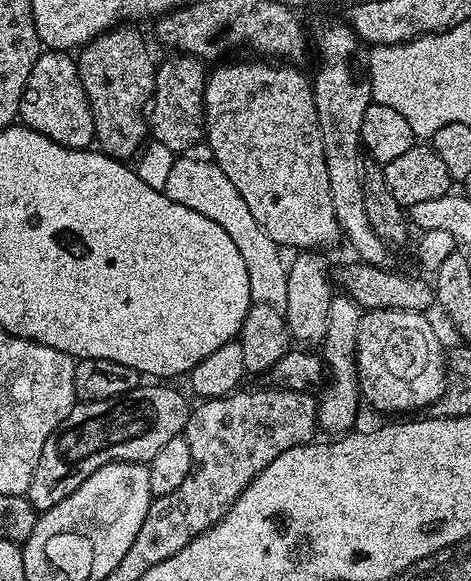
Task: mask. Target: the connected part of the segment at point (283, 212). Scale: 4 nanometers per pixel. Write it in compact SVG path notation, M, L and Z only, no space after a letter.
M273 61L253 62L257 63L225 63L208 72L205 81L205 139L209 143L209 155L235 185L267 237L276 241L293 239L297 249L329 247L336 239L342 238L342 233L331 205L331 181L323 157L312 82L307 75L305 79L303 72L293 68L296 66L278 65Z

